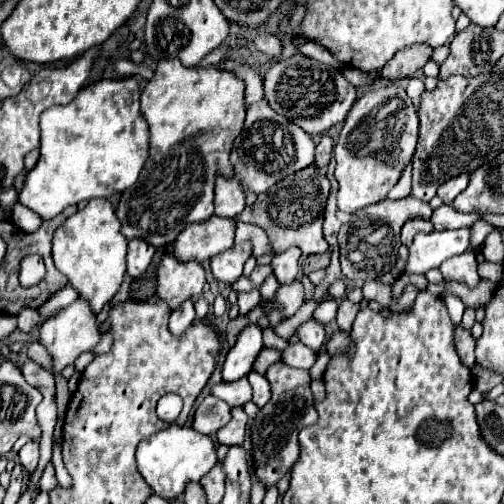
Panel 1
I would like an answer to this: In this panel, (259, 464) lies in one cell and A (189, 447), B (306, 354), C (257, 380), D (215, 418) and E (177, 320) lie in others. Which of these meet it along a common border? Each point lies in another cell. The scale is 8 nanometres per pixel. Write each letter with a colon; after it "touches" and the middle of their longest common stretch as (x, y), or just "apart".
A: apart
B: touches (293, 367)
C: touches (270, 391)
D: apart
E: apart

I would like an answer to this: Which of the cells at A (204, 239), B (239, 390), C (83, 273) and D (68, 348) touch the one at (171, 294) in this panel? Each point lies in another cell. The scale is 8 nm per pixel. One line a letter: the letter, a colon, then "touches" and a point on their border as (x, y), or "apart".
A: touches (182, 262)
B: apart
C: apart
D: apart

